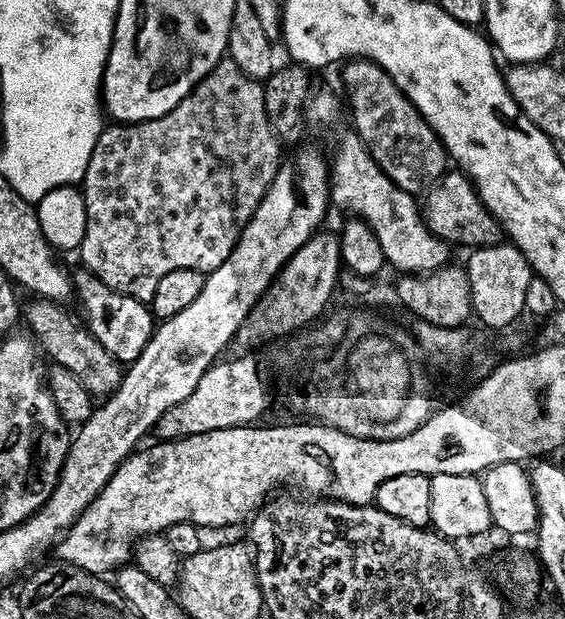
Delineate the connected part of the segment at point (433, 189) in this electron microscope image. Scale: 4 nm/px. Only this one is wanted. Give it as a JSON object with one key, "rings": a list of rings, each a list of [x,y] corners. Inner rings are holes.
{"rings":[[[446,172],[428,187],[423,198],[423,221],[437,238],[444,242],[468,248],[491,246],[502,237],[503,231],[494,220],[486,206],[481,203],[481,197],[472,182],[460,172]]]}

